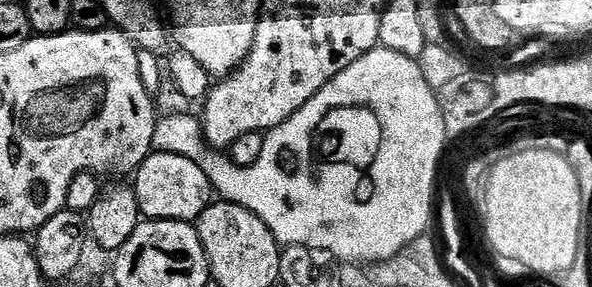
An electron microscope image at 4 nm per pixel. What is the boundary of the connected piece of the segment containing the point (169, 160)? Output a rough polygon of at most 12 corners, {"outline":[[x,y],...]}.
{"outline":[[152,151],[133,174],[149,220],[198,221],[213,189],[192,159]]}

